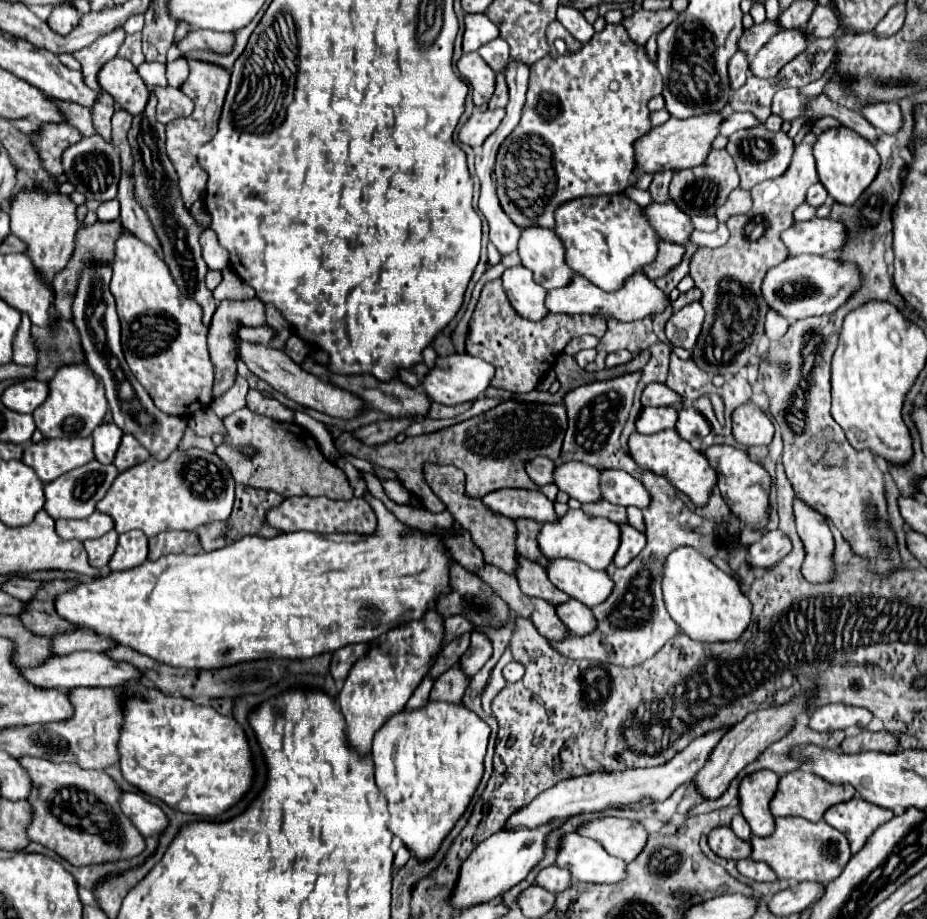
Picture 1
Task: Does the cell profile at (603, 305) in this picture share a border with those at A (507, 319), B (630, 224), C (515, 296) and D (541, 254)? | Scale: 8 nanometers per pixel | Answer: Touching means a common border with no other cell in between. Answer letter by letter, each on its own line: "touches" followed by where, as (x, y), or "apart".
A: touches (577, 314)
B: touches (604, 289)
C: touches (545, 303)
D: touches (564, 286)

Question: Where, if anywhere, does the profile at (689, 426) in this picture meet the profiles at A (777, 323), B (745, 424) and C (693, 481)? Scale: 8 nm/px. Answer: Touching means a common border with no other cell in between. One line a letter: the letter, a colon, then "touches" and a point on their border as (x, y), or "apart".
A: apart
B: apart
C: touches (680, 435)

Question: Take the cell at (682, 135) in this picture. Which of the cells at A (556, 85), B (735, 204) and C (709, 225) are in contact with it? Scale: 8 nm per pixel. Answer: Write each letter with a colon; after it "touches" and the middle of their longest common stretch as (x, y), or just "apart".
A: touches (635, 148)
B: apart
C: apart

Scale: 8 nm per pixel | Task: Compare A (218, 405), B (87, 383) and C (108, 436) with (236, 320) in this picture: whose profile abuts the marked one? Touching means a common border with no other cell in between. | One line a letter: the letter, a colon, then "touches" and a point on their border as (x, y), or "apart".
A: touches (227, 389)
B: apart
C: apart

